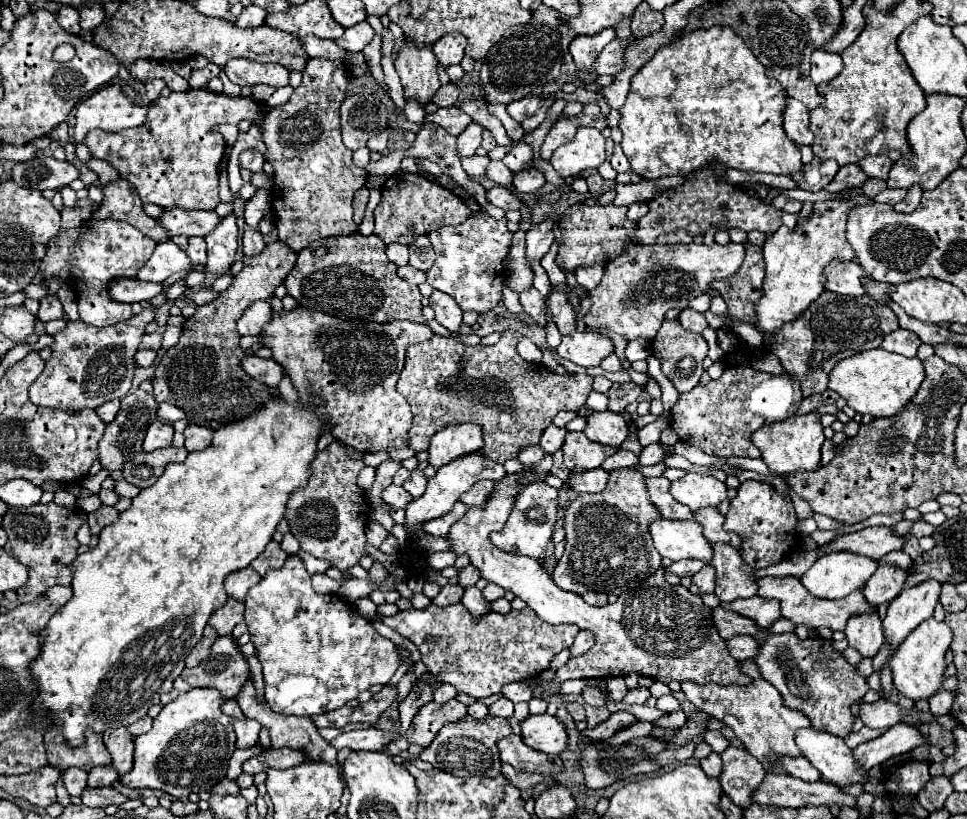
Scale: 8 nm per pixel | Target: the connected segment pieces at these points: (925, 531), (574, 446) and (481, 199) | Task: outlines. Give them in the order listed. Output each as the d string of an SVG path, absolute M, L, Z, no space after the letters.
M920 519L920 521L916 521L914 523L914 529L912 529L912 533L920 539L920 537L928 537L928 535L932 535L936 531L936 527L934 525L930 525L930 523L926 523L924 519Z
M566 433L562 451L564 451L564 465L568 469L574 467L596 469L602 465L606 457L614 455L618 449L590 441L584 433Z
M428 123L418 133L414 145L406 151L408 157L420 157L430 159L442 167L442 173L454 177L458 185L464 185L468 193L474 195L474 199L484 207L484 210L495 219L507 222L505 212L493 206L486 199L486 189L468 177L460 165L460 155L456 155L456 137L446 133L442 127L436 127L434 123Z

